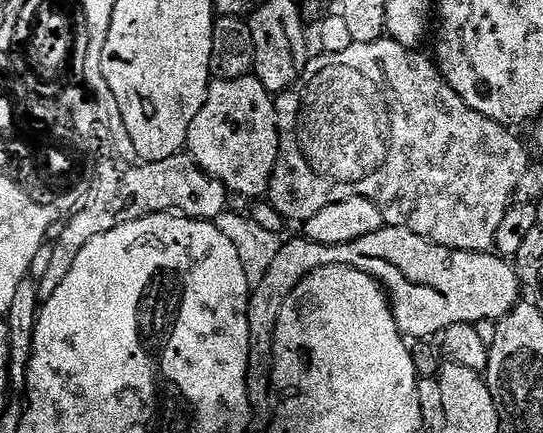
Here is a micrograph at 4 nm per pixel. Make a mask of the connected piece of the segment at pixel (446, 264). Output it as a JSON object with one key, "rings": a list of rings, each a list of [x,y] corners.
{"rings":[[[385,225],[377,233],[369,233],[369,237],[361,237],[345,245],[321,245],[306,237],[291,239],[288,243],[286,240],[280,246],[277,257],[273,257],[273,265],[269,265],[265,277],[261,277],[261,281],[254,284],[251,298],[247,301],[249,333],[251,334],[247,392],[251,394],[252,404],[259,405],[265,402],[267,391],[269,395],[272,390],[271,368],[275,362],[275,322],[281,313],[284,299],[289,293],[293,293],[293,289],[297,289],[297,285],[301,285],[305,277],[309,277],[309,273],[322,267],[352,267],[378,281],[380,287],[386,291],[388,299],[391,300],[391,312],[397,321],[397,329],[411,341],[427,339],[430,335],[438,336],[445,329],[449,329],[449,325],[458,323],[494,324],[504,319],[521,299],[519,277],[515,274],[514,266],[506,258],[495,253],[454,251],[448,247],[430,243],[425,237],[400,227]]]}

